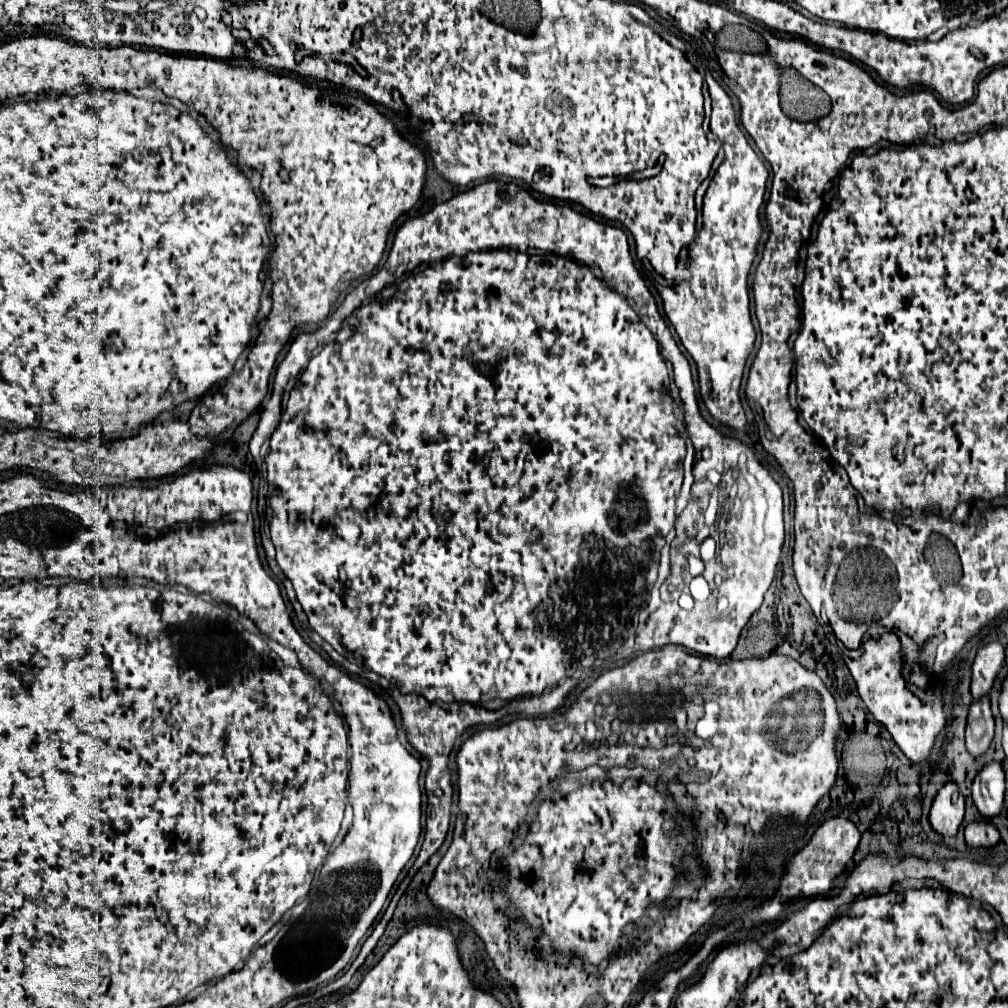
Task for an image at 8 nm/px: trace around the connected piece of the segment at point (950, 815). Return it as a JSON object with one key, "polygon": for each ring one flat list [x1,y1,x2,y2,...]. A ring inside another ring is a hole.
{"polygon":[[946,784,934,798,930,824,940,836,956,836,964,820,964,796,954,784]]}

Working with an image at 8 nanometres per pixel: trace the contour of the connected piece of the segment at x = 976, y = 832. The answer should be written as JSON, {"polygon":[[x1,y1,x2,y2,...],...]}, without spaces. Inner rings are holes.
{"polygon":[[974,822,966,826,966,844,972,848,992,848,1000,842,1000,834,992,822]]}

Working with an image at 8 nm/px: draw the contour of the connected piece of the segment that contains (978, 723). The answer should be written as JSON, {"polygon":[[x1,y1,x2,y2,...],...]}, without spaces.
{"polygon":[[974,700,966,726,966,748,970,756,980,758,988,752,994,738,994,718,990,712,990,700]]}

